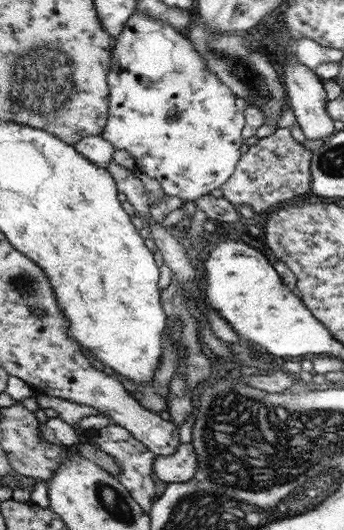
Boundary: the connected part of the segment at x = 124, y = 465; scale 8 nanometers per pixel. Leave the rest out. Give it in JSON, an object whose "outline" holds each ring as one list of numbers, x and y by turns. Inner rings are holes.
{"outline":[[111,423,102,429,89,431,89,443,97,445,104,453,111,455,119,465,116,475,120,484,126,488,130,496,144,512,149,513,154,501,156,490,152,480,153,463,157,455,152,453,141,441,138,441,128,430]]}

